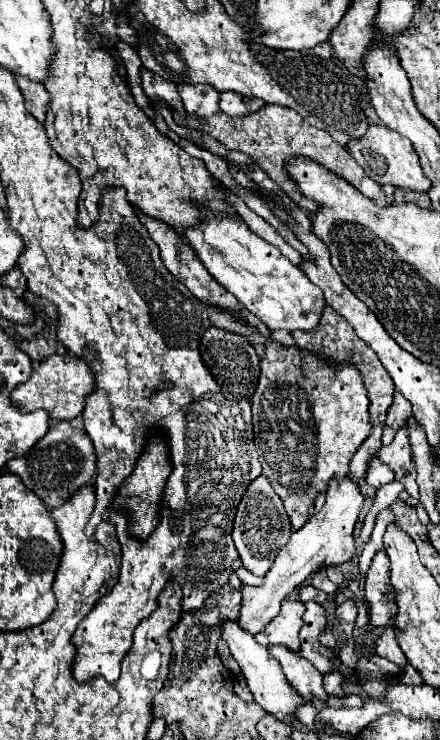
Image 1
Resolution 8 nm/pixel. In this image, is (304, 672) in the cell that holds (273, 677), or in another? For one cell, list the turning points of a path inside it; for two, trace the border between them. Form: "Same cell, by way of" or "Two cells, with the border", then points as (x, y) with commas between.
Two cells, with the border (269, 648), (269, 652), (280, 662), (282, 671), (290, 685), (302, 695), (306, 702)

